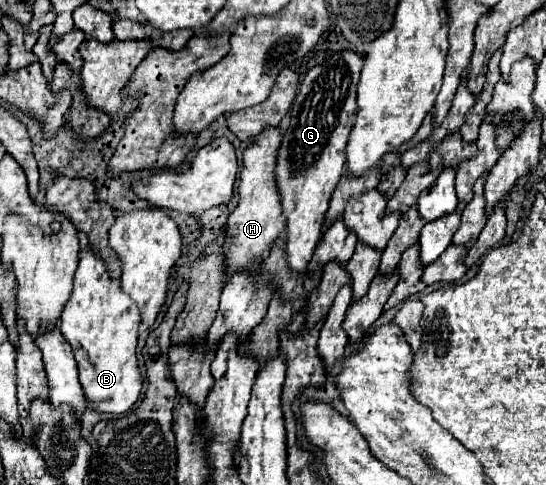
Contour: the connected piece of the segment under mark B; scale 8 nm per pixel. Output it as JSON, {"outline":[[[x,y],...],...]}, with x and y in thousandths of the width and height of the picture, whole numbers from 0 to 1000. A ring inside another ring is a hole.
{"outline":[[[167,513],[148,518],[145,551],[137,559],[137,592],[119,629],[108,678],[130,707],[152,810],[170,847],[233,852],[255,823],[262,781],[251,753],[251,682],[258,670],[255,637],[233,604],[222,600],[218,579],[203,575],[192,542]]]}

